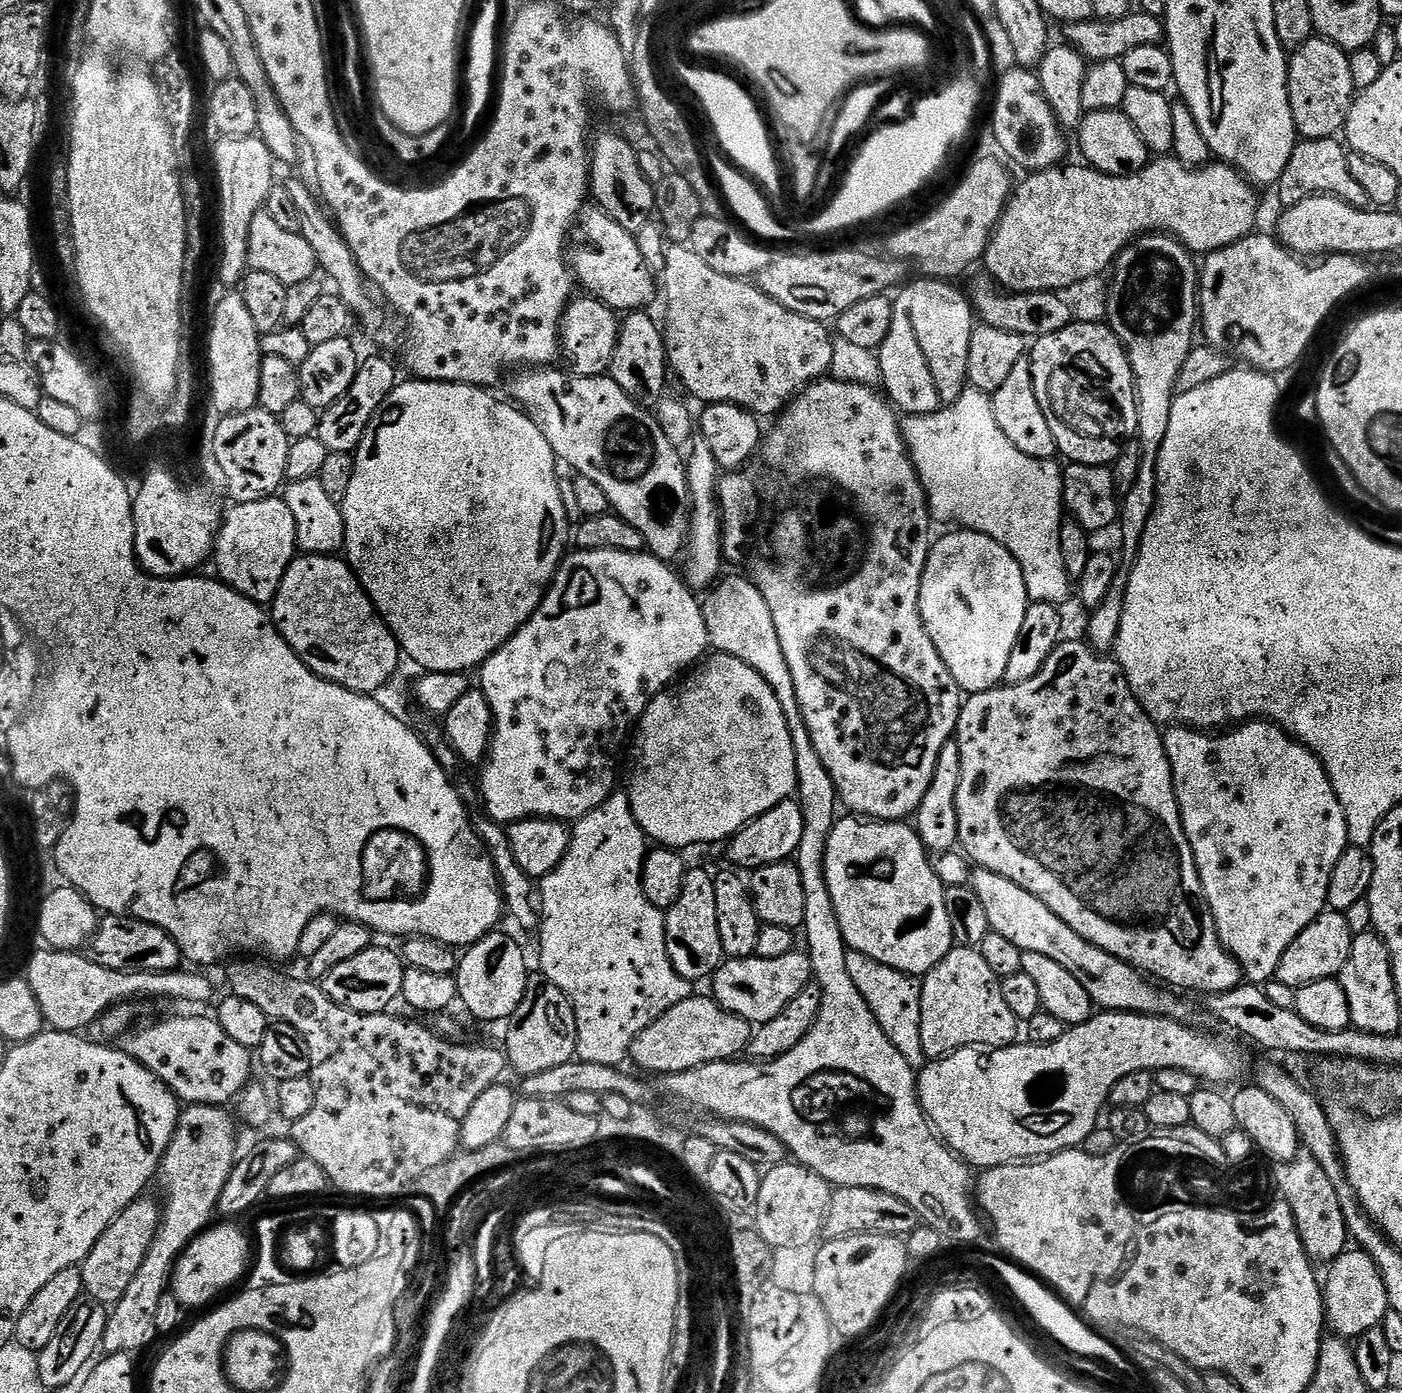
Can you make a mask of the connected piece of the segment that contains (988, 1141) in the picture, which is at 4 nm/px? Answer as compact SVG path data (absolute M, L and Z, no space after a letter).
M1101 1011L1094 1014L1086 1022L1073 1024L1058 1038L1058 1042L1049 1044L1034 1044L1031 1042L1017 1042L1009 1044L1006 1048L993 1048L991 1050L981 1050L979 1047L959 1048L956 1052L949 1052L943 1058L933 1059L925 1063L919 1069L916 1082L916 1091L920 1098L920 1109L927 1116L929 1124L932 1125L937 1136L964 1161L965 1164L976 1170L987 1170L997 1168L1003 1164L1015 1164L1027 1161L1029 1158L1043 1158L1051 1156L1054 1152L1067 1152L1070 1148L1080 1148L1084 1139L1098 1127L1096 1120L1105 1111L1108 1104L1110 1090L1114 1090L1114 1082L1119 1082L1121 1078L1126 1078L1126 1074L1134 1074L1134 1070L1143 1072L1158 1073L1164 1068L1184 1069L1194 1074L1197 1081L1216 1082L1212 1080L1236 1080L1244 1072L1244 1056L1232 1044L1227 1044L1224 1040L1219 1040L1216 1036L1207 1036L1204 1032L1199 1032L1196 1028L1191 1028L1191 1023L1183 1020L1171 1020L1169 1016L1144 1016L1140 1012L1106 1012Z

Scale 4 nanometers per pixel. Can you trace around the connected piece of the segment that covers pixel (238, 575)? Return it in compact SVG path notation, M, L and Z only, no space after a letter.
M279 495L266 498L262 502L232 504L229 509L229 512L223 513L220 531L216 534L214 564L216 560L217 573L215 572L215 575L228 587L238 594L250 598L255 604L271 605L278 594L278 586L282 586L282 578L286 574L286 570L298 555L294 514L290 514L290 506L286 506L286 502Z

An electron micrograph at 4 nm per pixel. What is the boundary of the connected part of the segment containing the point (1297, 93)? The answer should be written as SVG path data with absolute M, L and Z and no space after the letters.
M1313 38L1291 53L1288 61L1288 97L1297 133L1305 140L1335 137L1348 121L1354 89L1349 53L1323 38Z

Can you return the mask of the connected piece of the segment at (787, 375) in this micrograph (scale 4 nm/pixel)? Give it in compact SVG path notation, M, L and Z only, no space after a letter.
M672 244L665 254L665 270L659 273L659 283L662 285L662 296L668 299L668 309L664 312L664 320L662 319L662 331L664 335L664 346L667 352L667 367L674 373L678 379L684 383L684 388L692 396L697 396L701 400L701 405L709 404L737 404L742 406L746 411L753 412L758 418L775 417L787 407L789 401L800 393L801 388L808 387L813 380L819 380L827 377L832 370L832 341L833 333L828 332L823 323L819 320L811 320L802 314L794 314L794 310L786 310L786 306L782 306L778 302L774 302L774 298L770 298L755 283L749 282L747 279L739 276L727 276L726 274L718 274L718 270L714 270L714 266L708 265L702 258L698 258L698 254L688 244Z

